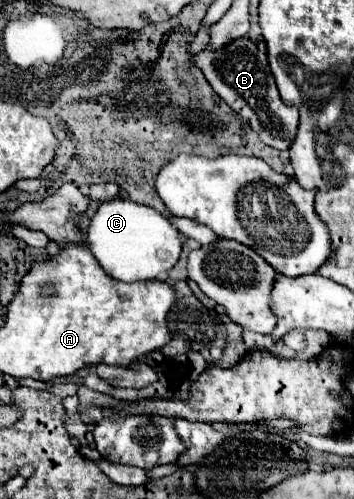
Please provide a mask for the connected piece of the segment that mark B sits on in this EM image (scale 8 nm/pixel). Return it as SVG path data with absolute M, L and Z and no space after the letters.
M239 37L217 51L205 47L203 51L199 51L199 55L193 57L193 61L205 73L205 79L211 83L215 93L251 125L251 129L261 137L265 145L281 151L289 149L297 131L299 111L297 107L289 107L281 101L267 63L267 55L259 47L259 43L247 37Z

